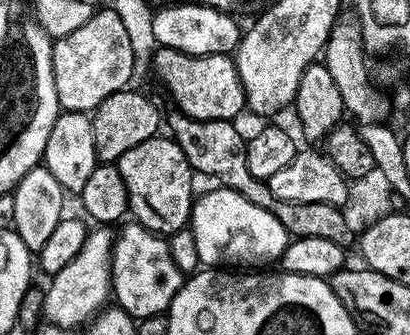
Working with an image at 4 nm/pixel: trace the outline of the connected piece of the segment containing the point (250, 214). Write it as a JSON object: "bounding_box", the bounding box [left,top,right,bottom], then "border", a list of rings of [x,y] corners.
{"bounding_box":[188,188,291,268],"border":[[[214,188],[207,194],[199,193],[194,199],[194,211],[190,214],[190,224],[188,229],[194,234],[196,240],[196,252],[198,261],[206,268],[222,268],[229,264],[234,268],[266,268],[269,262],[277,263],[286,251],[286,245],[289,244],[291,235],[287,234],[284,224],[272,216],[264,208],[252,204],[240,192],[228,190],[225,188]]]}

